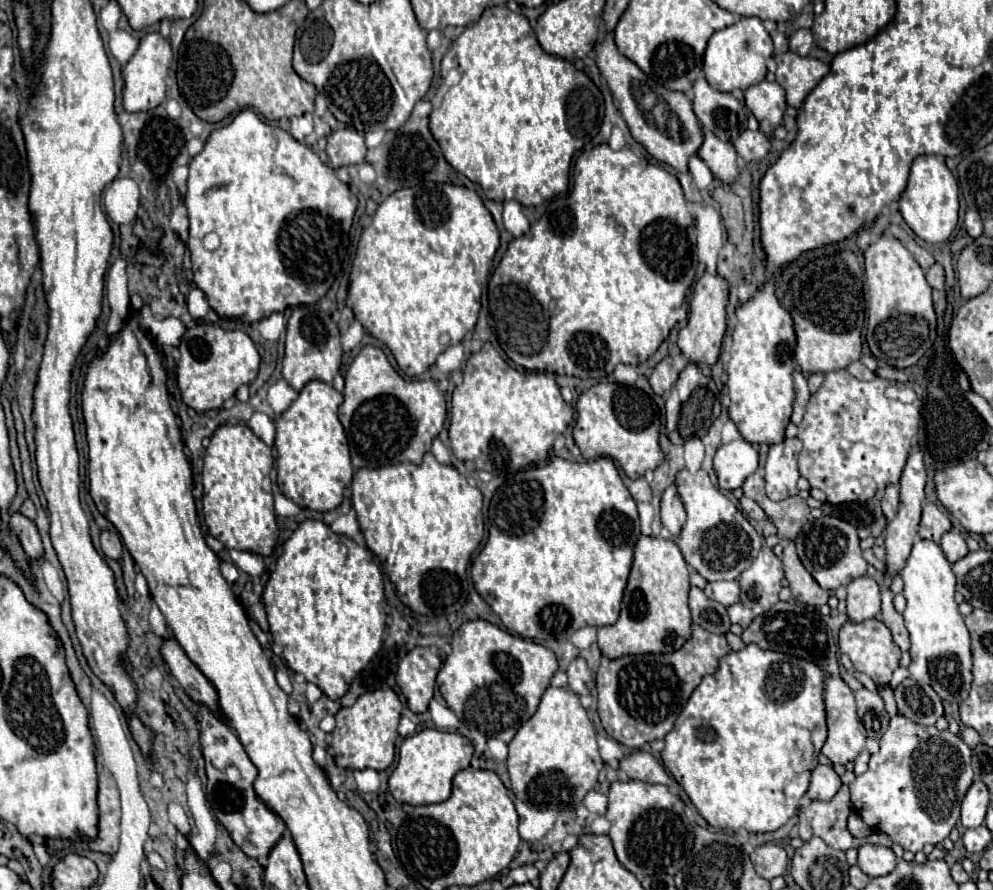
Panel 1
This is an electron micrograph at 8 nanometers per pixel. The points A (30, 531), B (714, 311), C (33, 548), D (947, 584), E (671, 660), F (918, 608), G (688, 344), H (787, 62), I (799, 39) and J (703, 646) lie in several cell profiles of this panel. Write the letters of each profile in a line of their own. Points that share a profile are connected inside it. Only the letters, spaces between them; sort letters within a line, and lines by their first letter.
A C
B G
D F
E J
H
I

